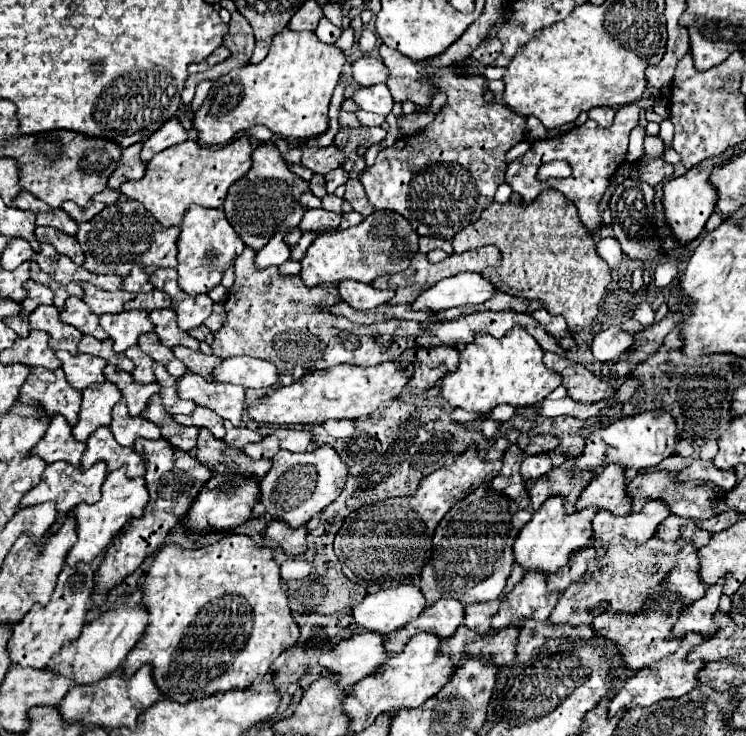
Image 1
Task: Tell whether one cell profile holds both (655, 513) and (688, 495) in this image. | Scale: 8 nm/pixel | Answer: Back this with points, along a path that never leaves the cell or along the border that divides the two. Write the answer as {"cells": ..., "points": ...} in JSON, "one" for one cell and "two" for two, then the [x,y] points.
{"cells":"two","points":[[630,513],[640,512],[649,501],[664,502],[664,504],[668,505],[671,513]]}

